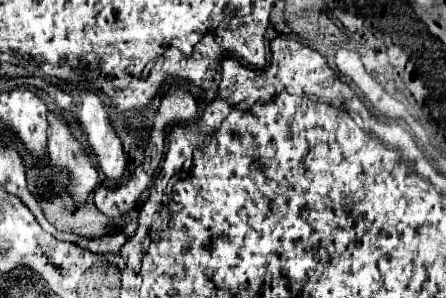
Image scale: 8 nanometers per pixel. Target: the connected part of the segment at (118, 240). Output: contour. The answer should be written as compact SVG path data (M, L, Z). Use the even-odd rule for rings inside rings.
M114 233L114 235L102 237L102 239L98 241L98 243L100 243L98 253L112 253L112 255L116 255L116 253L120 251L120 247L124 245L124 241L126 241L124 233Z

